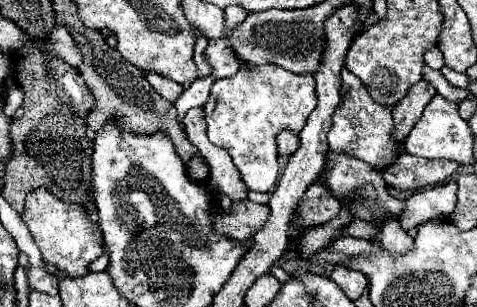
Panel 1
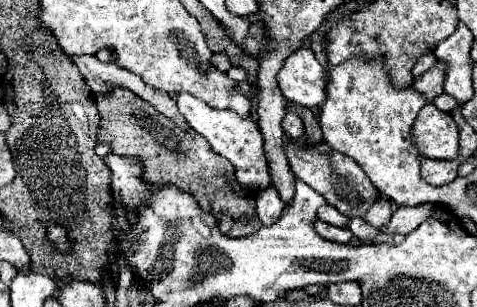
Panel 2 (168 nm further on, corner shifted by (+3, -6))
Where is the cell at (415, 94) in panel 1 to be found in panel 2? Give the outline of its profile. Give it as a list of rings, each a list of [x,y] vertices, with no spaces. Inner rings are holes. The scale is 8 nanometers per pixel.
[[[438,62],[438,64],[432,66],[426,74],[414,78],[412,88],[426,98],[426,104],[430,104],[438,94],[444,92],[444,90],[442,90],[444,78],[446,78],[446,66],[444,66],[444,62]]]

